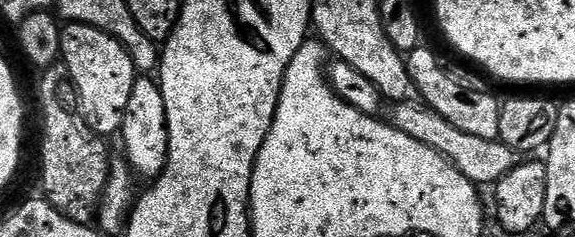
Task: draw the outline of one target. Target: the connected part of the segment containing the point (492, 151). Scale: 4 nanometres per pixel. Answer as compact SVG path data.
M420 102L394 103L388 111L387 122L399 129L399 133L407 133L407 137L415 137L415 141L435 149L435 153L439 153L451 165L455 165L455 169L459 169L459 173L463 173L463 177L467 177L472 183L495 185L504 175L511 173L511 169L515 169L519 161L518 152L513 151L500 139L475 137L471 133L463 133L463 129L455 129L455 125L451 125L443 117L439 117L439 113Z

